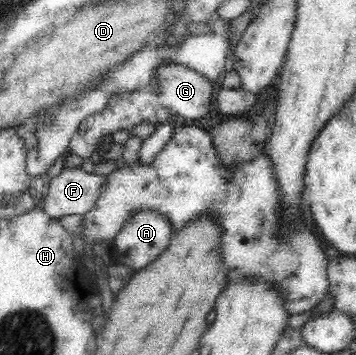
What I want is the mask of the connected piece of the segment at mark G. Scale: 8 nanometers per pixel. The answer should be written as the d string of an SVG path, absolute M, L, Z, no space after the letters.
M160 63L153 84L159 87L164 106L173 116L171 123L198 123L209 111L213 84L188 66Z

